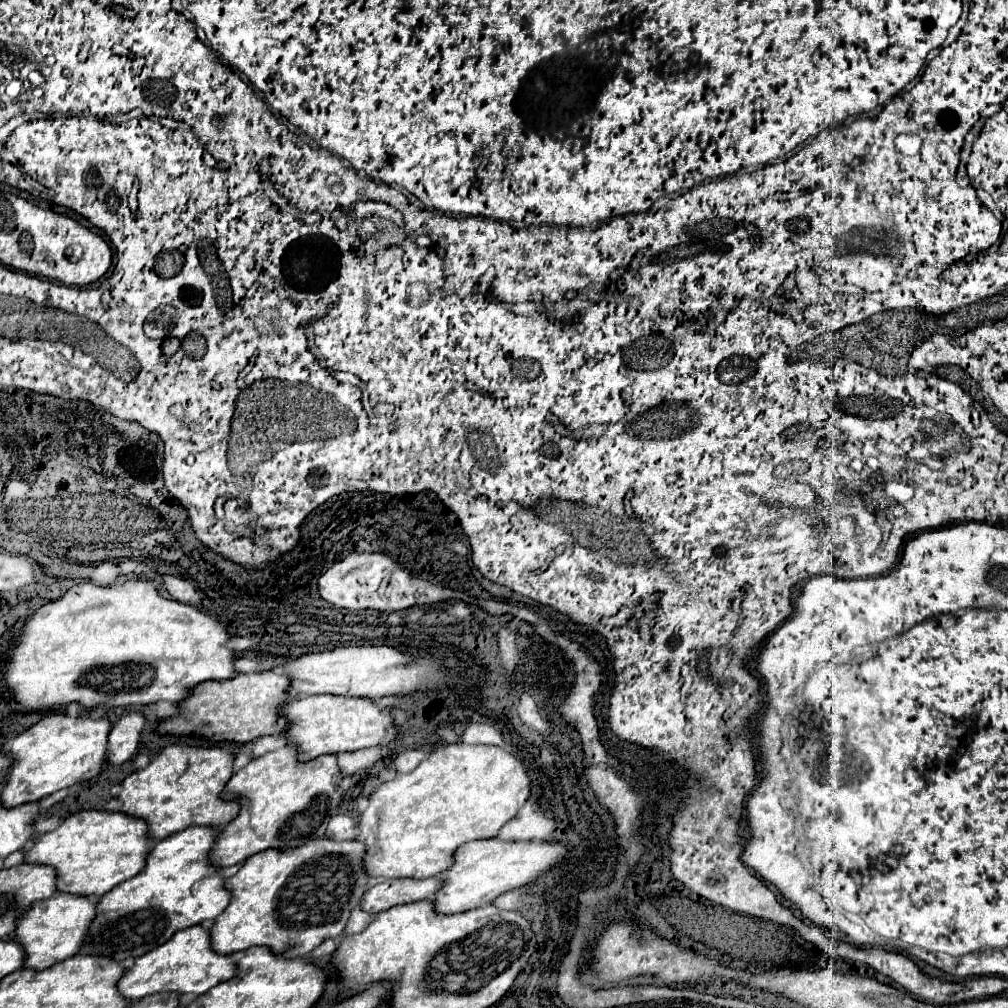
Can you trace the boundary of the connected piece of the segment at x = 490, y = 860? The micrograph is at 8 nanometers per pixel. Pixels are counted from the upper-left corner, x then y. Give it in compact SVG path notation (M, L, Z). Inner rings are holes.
M497 838L475 840L459 846L455 864L443 872L443 886L435 892L433 904L437 914L457 914L491 904L499 894L533 882L541 872L559 864L567 856L567 846L557 842L501 842Z

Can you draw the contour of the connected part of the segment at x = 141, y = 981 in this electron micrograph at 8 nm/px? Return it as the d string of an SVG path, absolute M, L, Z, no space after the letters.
M203 926L195 928L185 928L179 930L171 940L167 940L163 946L143 954L129 966L121 982L117 982L117 990L121 990L121 996L125 1000L139 1000L149 994L157 992L177 992L177 994L195 994L201 996L219 982L227 982L237 974L235 964L231 962L229 956L215 954L209 944L209 930Z

